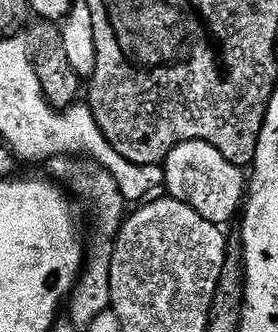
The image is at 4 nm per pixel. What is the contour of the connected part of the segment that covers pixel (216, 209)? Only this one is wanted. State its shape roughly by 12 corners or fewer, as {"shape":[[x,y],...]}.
{"shape":[[201,140],[164,161],[167,195],[227,225],[246,200],[241,169]]}

